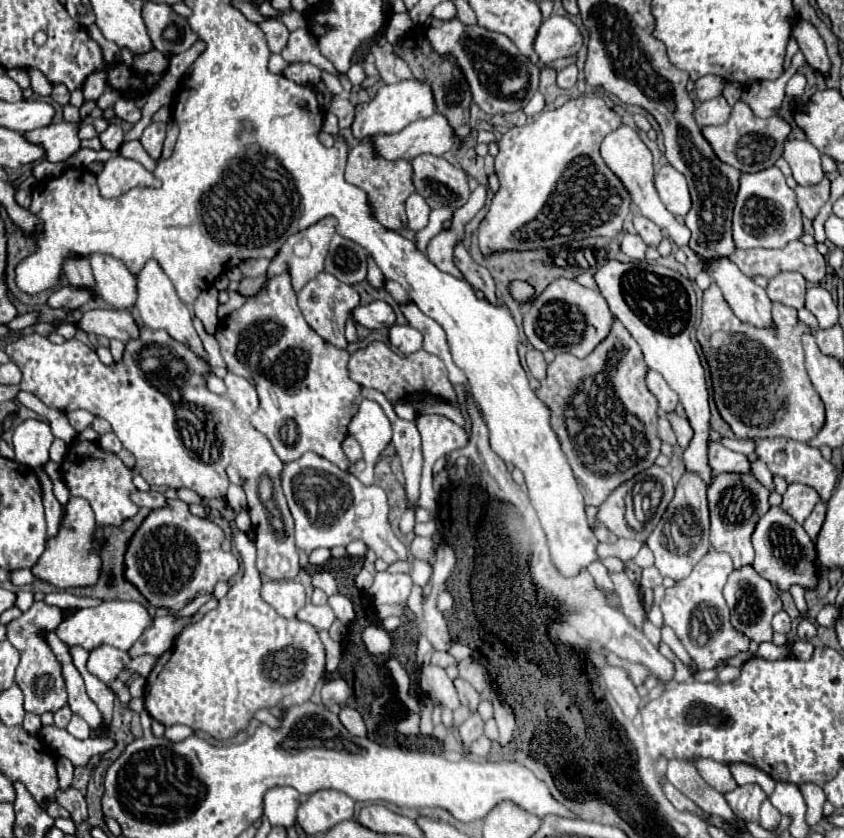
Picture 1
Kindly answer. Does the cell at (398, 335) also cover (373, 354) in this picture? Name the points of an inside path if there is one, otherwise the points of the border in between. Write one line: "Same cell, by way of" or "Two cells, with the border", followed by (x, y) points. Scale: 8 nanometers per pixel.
Two cells, with the border (388, 343), (393, 350), (396, 350), (399, 354), (402, 354), (403, 356), (413, 354), (413, 352), (418, 352), (420, 349), (422, 349)

